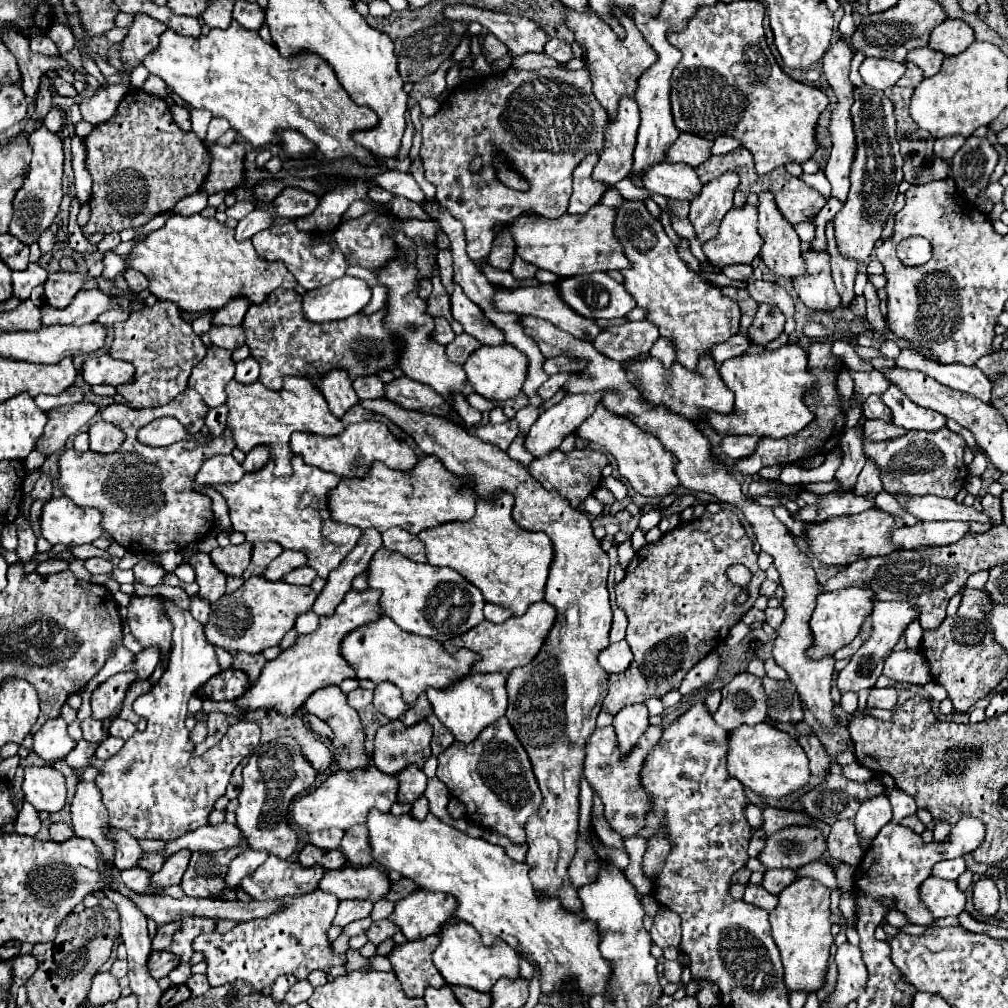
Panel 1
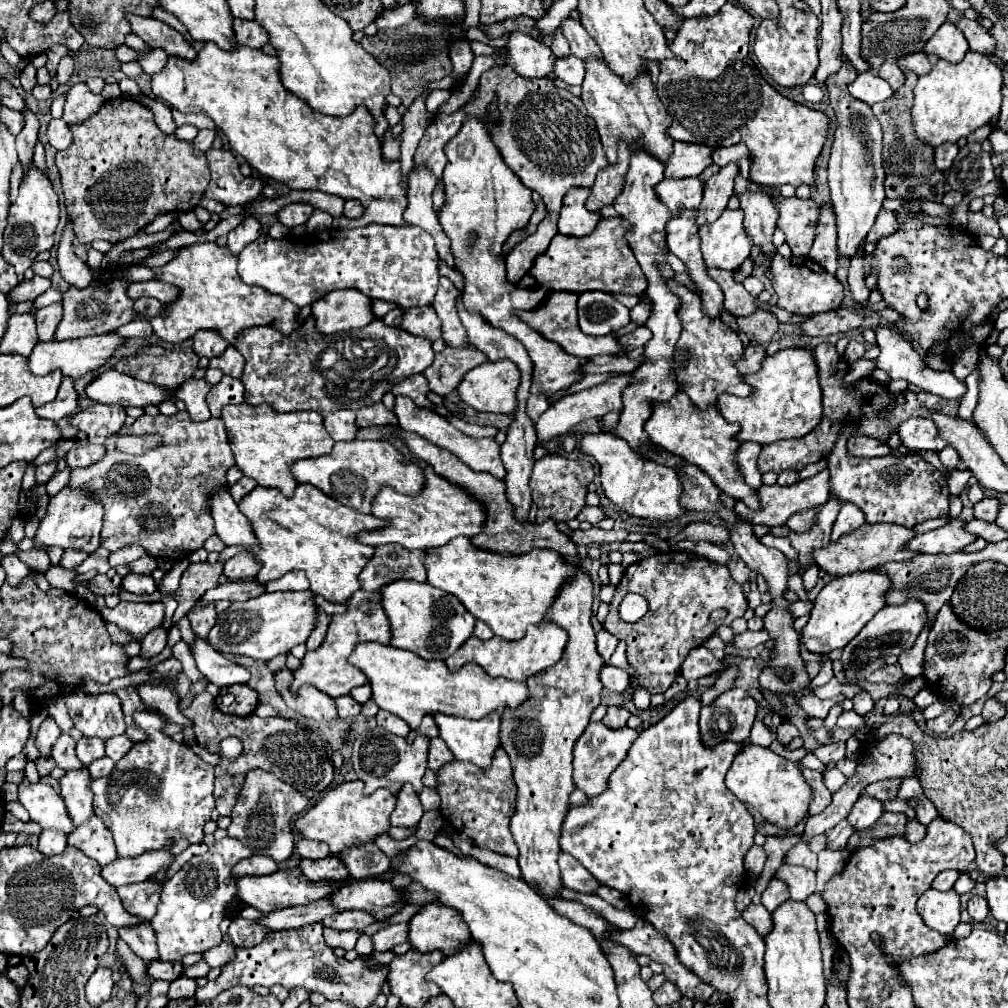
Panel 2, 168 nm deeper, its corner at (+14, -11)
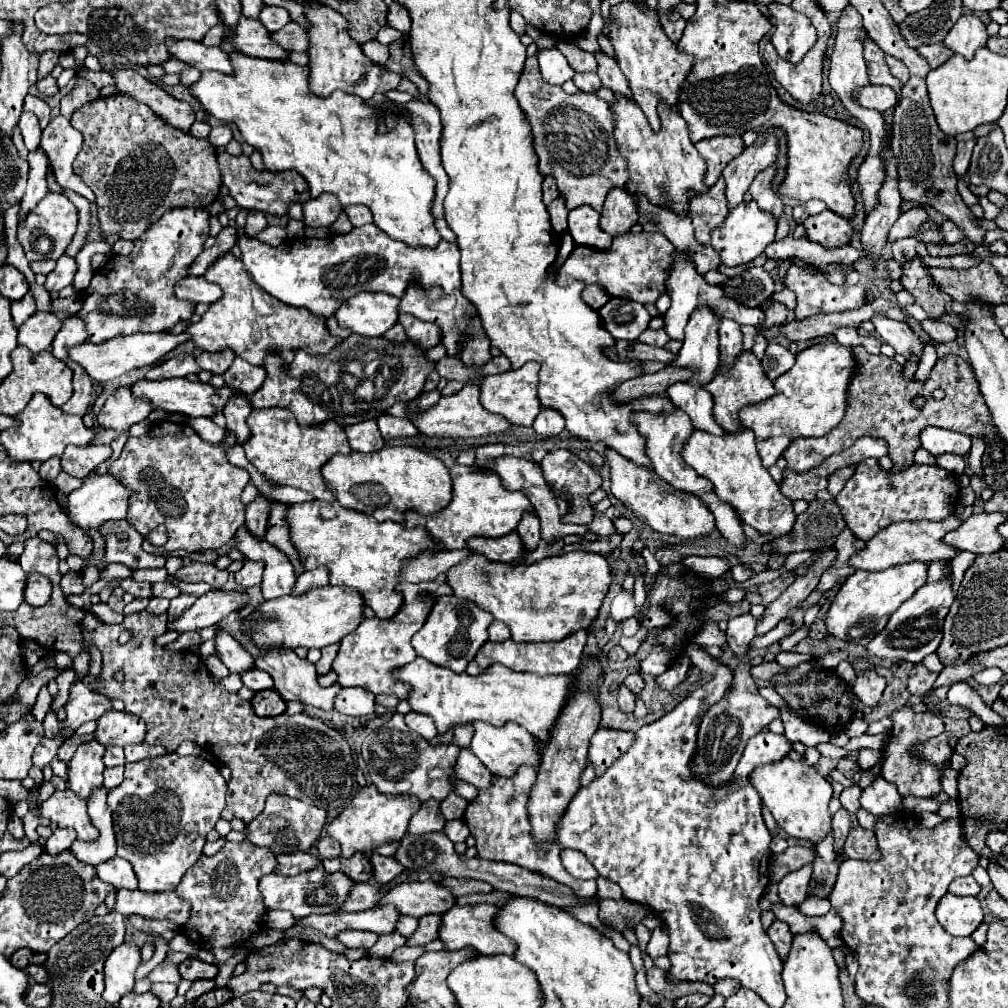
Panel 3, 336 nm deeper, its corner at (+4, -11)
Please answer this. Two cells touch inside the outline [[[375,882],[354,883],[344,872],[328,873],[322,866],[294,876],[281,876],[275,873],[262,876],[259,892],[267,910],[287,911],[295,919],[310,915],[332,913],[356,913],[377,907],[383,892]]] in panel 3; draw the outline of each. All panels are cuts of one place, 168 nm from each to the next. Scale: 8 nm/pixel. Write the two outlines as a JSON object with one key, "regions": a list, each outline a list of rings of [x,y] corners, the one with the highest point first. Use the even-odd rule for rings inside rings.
{"regions":[[[[322,866],[294,876],[281,876],[275,873],[262,876],[259,881],[259,892],[267,910],[287,911],[295,919],[307,918],[310,915],[332,914],[339,910],[354,882],[344,872],[328,873]]],[[[375,882],[354,883],[350,889],[349,897],[345,898],[339,906],[337,913],[356,913],[377,907],[383,892],[380,885]]]]}

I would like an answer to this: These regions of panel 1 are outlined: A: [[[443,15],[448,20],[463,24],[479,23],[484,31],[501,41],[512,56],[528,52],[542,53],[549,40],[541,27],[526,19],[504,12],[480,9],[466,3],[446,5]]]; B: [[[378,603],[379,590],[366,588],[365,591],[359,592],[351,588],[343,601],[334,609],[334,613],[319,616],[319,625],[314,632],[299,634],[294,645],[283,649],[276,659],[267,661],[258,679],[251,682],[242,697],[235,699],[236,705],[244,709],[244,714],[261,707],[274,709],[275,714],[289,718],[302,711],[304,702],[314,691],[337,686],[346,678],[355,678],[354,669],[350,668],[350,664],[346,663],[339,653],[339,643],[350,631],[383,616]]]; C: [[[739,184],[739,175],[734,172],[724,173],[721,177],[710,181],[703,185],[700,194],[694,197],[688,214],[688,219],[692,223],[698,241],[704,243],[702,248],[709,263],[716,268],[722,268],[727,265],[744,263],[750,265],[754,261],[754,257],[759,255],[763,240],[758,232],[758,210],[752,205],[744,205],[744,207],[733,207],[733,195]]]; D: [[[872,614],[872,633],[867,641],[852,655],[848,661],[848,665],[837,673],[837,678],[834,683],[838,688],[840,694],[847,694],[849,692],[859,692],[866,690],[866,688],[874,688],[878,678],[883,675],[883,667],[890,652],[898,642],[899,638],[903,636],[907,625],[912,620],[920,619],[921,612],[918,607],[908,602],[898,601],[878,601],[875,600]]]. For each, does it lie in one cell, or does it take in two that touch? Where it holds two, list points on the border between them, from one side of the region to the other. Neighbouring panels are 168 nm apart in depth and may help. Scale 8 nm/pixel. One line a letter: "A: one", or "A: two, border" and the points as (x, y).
A: one
B: one
C: two, border (733, 207), (721, 219), (716, 234), (703, 242)
D: one

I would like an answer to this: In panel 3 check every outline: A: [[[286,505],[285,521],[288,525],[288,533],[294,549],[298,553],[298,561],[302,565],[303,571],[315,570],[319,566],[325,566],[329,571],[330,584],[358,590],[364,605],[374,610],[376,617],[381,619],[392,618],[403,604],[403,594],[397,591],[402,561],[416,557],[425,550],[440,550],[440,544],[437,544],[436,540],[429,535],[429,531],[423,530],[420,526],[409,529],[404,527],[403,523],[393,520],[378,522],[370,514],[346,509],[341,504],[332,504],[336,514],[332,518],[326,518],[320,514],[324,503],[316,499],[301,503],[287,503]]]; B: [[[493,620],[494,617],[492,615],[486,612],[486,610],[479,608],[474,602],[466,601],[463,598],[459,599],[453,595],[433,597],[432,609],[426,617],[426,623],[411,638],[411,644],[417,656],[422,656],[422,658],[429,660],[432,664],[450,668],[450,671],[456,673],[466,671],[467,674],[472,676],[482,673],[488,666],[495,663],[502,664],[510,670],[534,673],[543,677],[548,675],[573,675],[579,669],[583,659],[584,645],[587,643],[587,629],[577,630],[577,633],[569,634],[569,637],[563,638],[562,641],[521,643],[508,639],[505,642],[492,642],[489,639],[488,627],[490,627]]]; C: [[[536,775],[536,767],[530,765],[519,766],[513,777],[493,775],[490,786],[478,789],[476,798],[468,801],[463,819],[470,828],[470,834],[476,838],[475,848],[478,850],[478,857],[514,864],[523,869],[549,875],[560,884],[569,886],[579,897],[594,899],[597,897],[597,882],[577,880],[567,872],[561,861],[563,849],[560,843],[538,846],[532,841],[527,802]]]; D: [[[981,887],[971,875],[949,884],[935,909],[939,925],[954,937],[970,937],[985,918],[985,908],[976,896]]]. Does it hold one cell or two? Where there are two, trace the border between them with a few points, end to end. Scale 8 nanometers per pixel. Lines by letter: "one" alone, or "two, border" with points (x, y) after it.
A: one
B: two, border (489, 639), (477, 650), (468, 662), (465, 670)
C: one
D: two, border (947, 893), (973, 895), (975, 897)

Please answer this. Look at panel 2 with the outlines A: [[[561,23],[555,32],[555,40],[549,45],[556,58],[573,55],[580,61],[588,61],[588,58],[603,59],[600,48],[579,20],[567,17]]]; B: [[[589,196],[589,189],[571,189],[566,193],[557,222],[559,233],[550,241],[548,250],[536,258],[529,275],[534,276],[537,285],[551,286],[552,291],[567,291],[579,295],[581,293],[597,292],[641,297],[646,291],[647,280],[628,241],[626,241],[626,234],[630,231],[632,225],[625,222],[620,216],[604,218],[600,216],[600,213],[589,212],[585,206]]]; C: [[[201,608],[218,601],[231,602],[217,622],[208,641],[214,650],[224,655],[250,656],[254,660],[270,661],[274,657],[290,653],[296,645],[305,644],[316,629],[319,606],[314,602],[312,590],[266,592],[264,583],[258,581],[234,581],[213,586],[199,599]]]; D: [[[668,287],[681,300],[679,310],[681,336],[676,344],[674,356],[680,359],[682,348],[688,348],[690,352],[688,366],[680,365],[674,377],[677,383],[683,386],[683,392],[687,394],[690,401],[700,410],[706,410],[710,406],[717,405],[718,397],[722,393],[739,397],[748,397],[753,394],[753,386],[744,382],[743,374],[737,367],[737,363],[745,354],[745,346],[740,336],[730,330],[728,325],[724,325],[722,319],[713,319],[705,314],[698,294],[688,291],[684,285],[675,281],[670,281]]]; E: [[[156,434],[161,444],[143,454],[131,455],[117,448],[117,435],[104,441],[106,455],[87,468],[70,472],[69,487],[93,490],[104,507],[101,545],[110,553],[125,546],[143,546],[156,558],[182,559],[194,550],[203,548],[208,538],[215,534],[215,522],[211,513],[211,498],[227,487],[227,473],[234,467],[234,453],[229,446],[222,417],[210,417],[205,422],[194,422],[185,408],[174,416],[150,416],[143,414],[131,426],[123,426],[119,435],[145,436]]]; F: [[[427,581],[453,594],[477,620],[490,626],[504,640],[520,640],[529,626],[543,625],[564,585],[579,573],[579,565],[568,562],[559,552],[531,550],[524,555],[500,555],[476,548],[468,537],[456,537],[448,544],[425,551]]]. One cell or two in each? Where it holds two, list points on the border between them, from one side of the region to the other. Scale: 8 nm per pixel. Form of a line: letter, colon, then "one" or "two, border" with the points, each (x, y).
A: two, border (560, 28), (567, 41), (572, 54)
B: two, border (603, 217), (587, 236), (576, 237), (558, 233)
C: two, border (265, 591), (254, 597), (236, 600), (231, 603)
D: one
E: one
F: one

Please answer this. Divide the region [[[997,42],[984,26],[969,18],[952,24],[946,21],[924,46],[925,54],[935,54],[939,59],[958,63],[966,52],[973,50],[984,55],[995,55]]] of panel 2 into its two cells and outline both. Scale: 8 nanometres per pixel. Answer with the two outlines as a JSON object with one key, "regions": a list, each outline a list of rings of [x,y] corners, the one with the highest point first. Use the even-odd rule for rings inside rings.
{"regions":[[[[964,17],[956,22],[956,26],[964,33],[969,50],[987,56],[995,55],[997,42],[978,21]]],[[[946,21],[924,46],[925,54],[935,54],[939,59],[950,63],[958,63],[969,52],[969,45],[964,33],[956,24]]]]}

